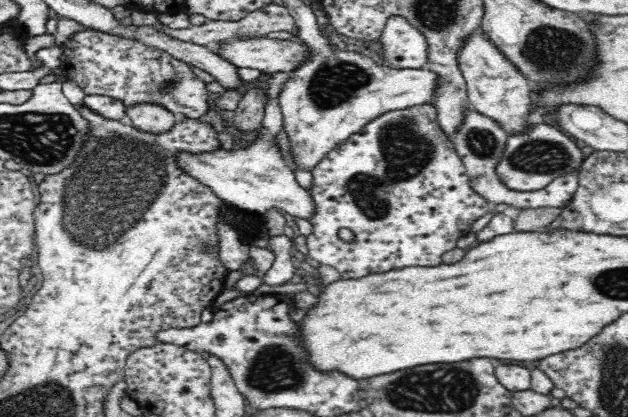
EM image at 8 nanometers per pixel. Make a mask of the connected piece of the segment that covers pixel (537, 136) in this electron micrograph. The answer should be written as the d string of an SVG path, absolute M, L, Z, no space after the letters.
M528 124L524 132L510 133L504 151L496 173L509 189L522 192L542 190L564 174L579 172L585 160L581 143L546 124Z

